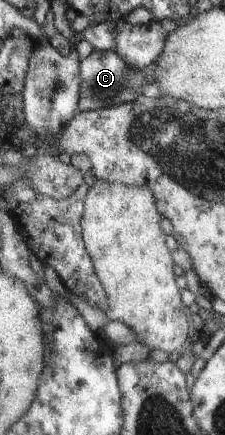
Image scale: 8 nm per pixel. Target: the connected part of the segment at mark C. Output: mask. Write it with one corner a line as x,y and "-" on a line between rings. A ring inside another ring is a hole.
93,49
88,56
79,62
80,82
76,105
77,113
136,101
138,97
143,96
142,90
146,90
146,86
158,82
157,68
158,66
155,64
150,64
148,68
136,69
127,65
114,50
99,51

